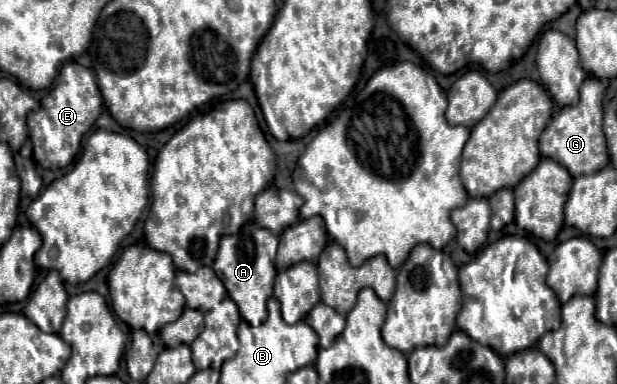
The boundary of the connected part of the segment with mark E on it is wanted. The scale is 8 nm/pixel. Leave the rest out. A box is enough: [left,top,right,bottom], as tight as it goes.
[27,61,103,169]

